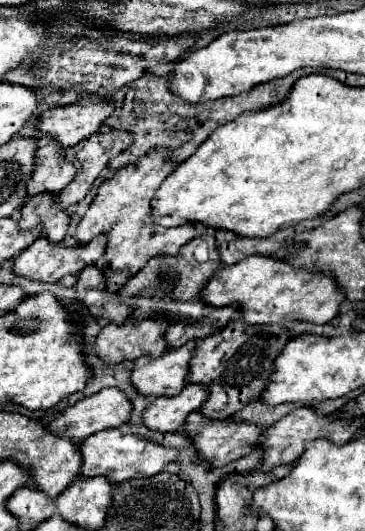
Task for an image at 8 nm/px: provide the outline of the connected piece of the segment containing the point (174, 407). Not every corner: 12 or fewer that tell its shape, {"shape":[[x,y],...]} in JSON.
{"shape":[[190,383],[176,397],[154,399],[142,413],[152,431],[172,433],[200,409],[206,387]]}

